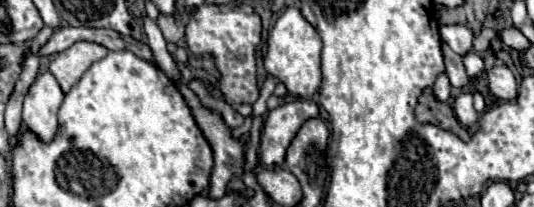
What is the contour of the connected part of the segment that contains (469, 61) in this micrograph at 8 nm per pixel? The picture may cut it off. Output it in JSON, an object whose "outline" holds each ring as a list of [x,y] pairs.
{"outline":[[[469,52],[469,54],[465,54],[465,56],[463,56],[463,62],[465,62],[467,74],[469,74],[471,78],[475,78],[475,76],[479,76],[479,74],[483,72],[483,60],[481,60],[481,56],[479,56],[479,54]]]}

